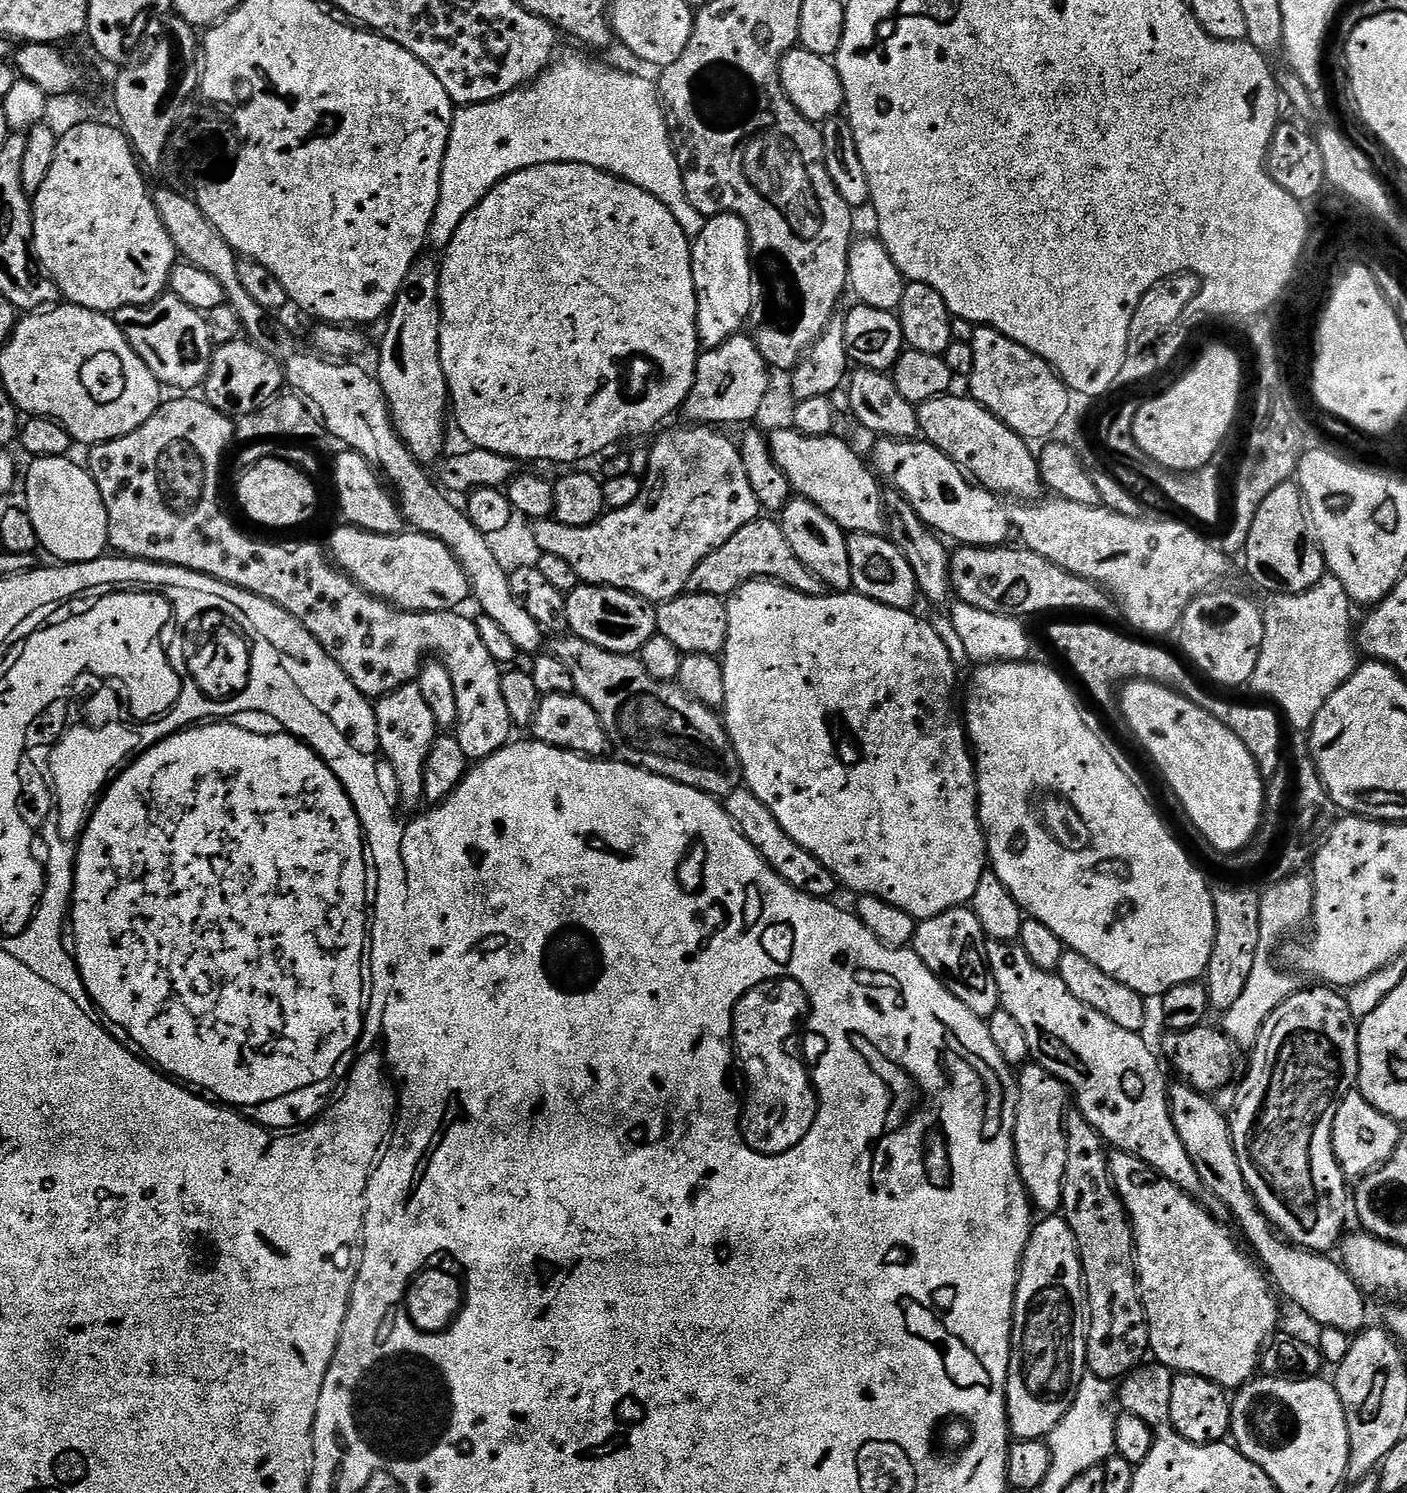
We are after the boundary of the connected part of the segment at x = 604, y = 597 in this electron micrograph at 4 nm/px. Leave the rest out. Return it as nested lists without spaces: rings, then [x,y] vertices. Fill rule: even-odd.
[[[582,582],[574,591],[567,593],[567,598],[568,632],[594,646],[602,646],[602,650],[636,656],[642,646],[646,646],[646,642],[657,635],[656,608],[633,592]]]

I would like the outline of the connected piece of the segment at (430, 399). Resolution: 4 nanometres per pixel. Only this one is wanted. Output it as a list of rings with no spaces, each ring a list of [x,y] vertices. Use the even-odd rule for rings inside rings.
[[[428,254],[412,263],[386,323],[380,340],[380,365],[374,372],[388,400],[392,426],[401,442],[412,451],[413,458],[428,466],[439,461],[445,451],[444,408],[446,412],[450,404],[440,357],[440,266]]]

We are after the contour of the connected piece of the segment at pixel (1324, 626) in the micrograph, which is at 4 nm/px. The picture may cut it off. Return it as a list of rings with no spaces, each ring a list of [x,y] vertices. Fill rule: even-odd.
[[[1326,574],[1315,586],[1302,594],[1273,595],[1269,600],[1272,601],[1268,605],[1265,603],[1262,608],[1264,633],[1258,654],[1258,666],[1254,666],[1250,688],[1260,695],[1257,697],[1275,705],[1286,717],[1287,723],[1289,720],[1296,727],[1297,733],[1304,734],[1311,729],[1318,710],[1326,706],[1330,694],[1334,694],[1338,686],[1345,684],[1356,673],[1358,648],[1354,643],[1354,624],[1352,628],[1354,605],[1348,599],[1346,586],[1342,586],[1342,582],[1338,582],[1338,578],[1331,574]]]

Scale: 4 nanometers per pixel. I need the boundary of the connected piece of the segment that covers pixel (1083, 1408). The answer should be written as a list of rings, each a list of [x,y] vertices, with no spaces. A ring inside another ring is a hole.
[[[1086,1374],[1078,1386],[1078,1398],[1074,1398],[1074,1406],[1066,1410],[1062,1422],[1054,1426],[1054,1430],[1046,1437],[1050,1450],[1050,1470],[1053,1474],[1068,1472],[1079,1474],[1099,1468],[1104,1461],[1109,1460],[1115,1453],[1114,1426],[1116,1416],[1114,1408],[1114,1384],[1111,1380],[1103,1380],[1097,1376]]]

